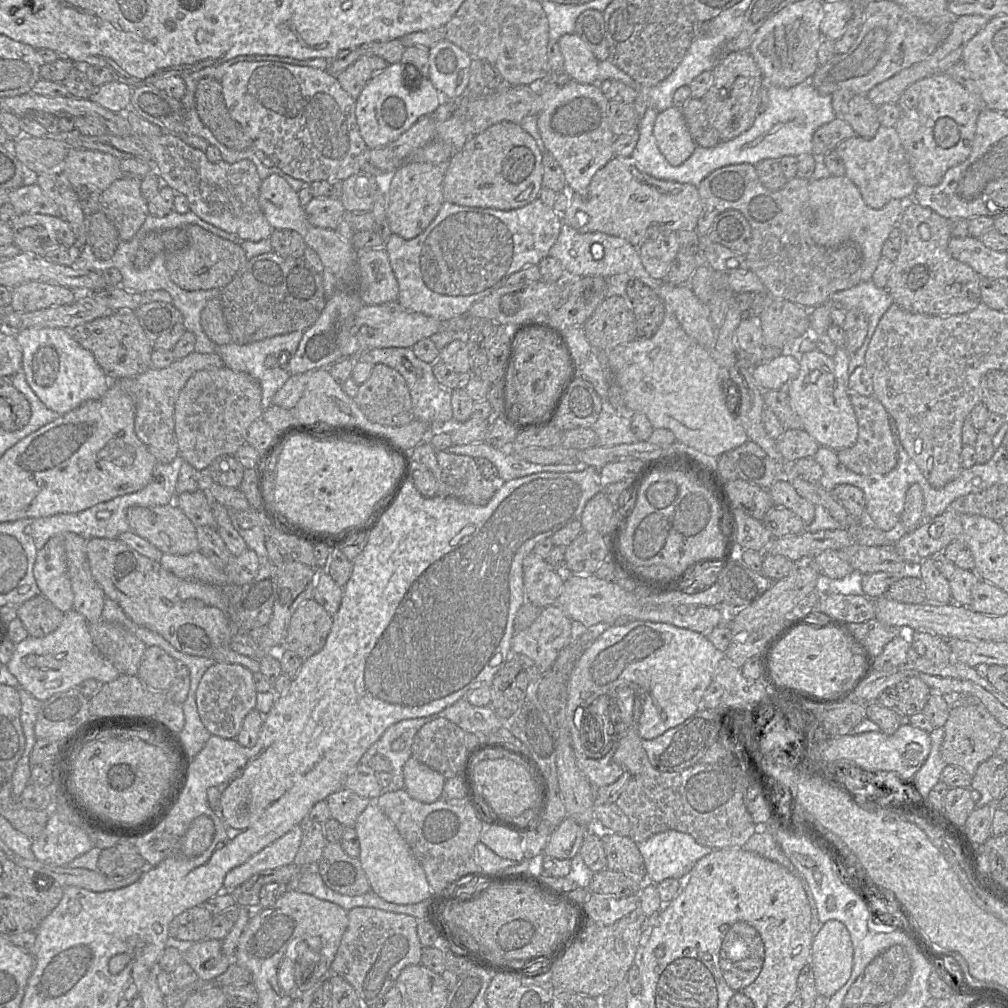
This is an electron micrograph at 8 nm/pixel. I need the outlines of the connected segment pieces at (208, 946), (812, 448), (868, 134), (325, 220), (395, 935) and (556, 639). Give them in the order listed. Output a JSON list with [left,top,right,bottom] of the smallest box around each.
[[183,939,231,981],[776,429,820,462],[841,95,881,139],[305,198,346,230],[331,907,423,1006],[511,604,573,675]]

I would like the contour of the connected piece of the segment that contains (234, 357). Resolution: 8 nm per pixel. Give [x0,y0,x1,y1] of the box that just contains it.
[215,331,303,412]

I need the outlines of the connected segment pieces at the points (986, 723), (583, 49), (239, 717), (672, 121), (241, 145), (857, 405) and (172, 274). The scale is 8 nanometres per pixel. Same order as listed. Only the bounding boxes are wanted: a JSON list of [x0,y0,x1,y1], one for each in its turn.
[[940,703,1004,777],[557,33,599,83],[196,662,257,739],[653,106,694,166],[195,78,254,151],[836,392,898,476],[165,225,248,291]]

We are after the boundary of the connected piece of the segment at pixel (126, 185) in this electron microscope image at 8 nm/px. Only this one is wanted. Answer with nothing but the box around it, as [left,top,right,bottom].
[100,177,149,241]

